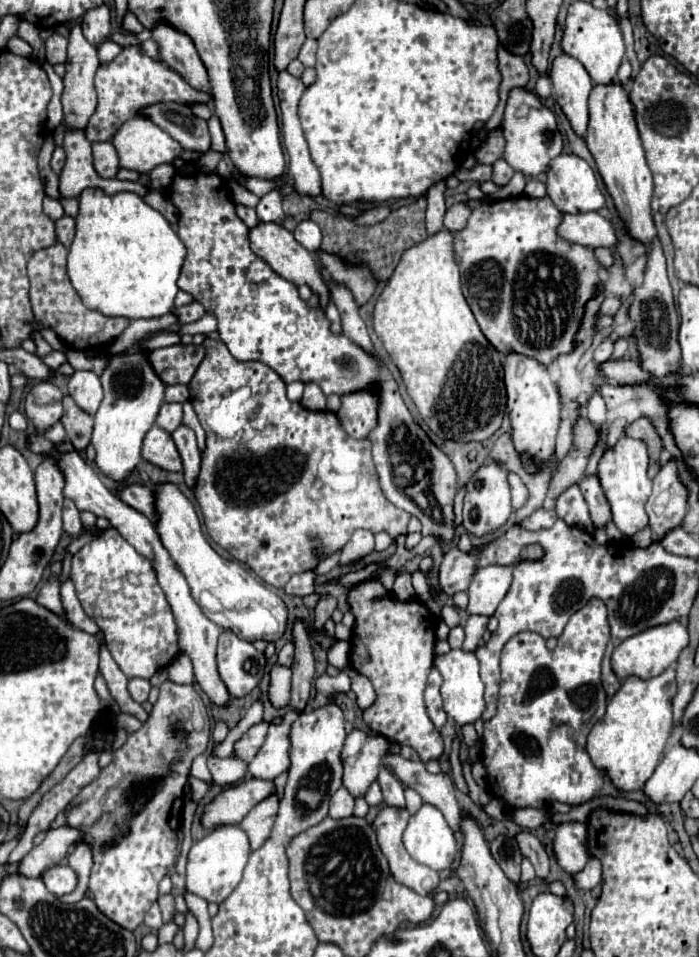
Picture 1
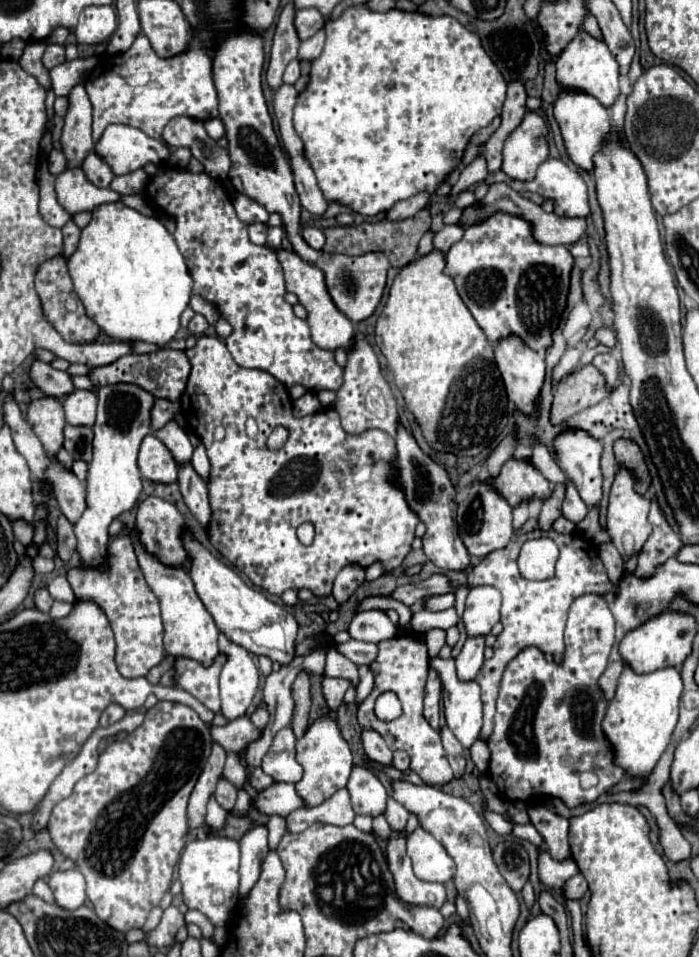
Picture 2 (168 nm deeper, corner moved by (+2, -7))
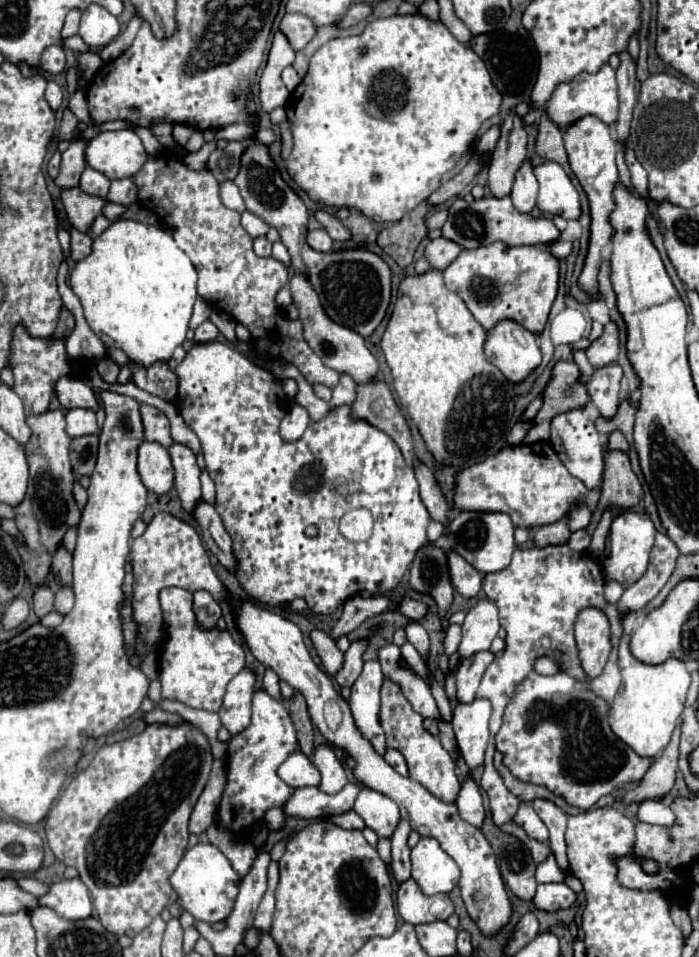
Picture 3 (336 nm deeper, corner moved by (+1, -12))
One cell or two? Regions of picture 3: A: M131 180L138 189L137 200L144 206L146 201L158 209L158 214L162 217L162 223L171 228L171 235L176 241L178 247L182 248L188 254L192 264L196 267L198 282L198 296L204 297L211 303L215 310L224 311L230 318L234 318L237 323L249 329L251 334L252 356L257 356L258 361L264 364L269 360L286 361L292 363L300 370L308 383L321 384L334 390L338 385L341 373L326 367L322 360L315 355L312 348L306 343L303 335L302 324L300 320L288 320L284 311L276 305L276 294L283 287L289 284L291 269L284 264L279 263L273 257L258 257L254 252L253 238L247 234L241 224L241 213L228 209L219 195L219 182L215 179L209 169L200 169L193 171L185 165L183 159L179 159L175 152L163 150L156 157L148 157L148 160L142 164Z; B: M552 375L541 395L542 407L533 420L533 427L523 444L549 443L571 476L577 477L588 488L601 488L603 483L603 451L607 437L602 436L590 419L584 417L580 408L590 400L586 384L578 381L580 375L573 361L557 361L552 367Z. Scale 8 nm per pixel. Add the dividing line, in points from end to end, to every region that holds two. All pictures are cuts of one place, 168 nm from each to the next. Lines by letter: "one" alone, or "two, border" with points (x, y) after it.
A: one
B: two, border (579, 408), (571, 408), (564, 412), (559, 412), (549, 422), (550, 435), (548, 442)

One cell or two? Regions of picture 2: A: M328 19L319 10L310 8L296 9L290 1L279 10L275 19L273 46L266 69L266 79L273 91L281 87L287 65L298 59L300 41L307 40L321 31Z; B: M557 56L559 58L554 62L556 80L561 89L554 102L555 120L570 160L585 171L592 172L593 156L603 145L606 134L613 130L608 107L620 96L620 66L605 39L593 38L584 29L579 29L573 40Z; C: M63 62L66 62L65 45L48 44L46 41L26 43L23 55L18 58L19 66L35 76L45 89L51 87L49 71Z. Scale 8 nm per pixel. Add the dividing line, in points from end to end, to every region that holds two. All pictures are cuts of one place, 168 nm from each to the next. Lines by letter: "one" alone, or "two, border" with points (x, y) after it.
A: two, border (296, 9), (294, 11), (293, 24), (300, 40)
B: two, border (561, 87), (580, 89), (590, 93), (607, 107)
C: two, border (47, 43), (42, 53), (41, 62), (50, 70)

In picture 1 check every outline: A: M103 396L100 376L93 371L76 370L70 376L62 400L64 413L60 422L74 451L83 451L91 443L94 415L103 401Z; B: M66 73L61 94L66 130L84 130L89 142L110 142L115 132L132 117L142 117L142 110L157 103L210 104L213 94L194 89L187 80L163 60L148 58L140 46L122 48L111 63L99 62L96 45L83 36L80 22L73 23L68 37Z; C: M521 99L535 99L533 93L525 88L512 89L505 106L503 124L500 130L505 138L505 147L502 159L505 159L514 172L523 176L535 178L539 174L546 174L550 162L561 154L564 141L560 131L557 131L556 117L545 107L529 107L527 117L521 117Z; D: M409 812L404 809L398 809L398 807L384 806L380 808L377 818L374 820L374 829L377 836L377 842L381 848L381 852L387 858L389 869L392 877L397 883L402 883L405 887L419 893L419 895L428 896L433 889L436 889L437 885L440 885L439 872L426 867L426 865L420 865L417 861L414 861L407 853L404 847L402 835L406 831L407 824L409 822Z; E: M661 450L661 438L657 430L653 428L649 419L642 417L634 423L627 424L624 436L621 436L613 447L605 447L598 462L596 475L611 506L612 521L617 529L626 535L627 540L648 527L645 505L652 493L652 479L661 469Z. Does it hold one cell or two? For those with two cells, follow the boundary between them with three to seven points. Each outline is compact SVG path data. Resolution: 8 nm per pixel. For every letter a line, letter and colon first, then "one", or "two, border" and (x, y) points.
A: two, border (66, 392), (79, 407), (93, 416)
B: two, border (101, 63), (93, 76), (93, 86), (97, 95), (96, 106), (84, 130)
C: one
D: one
E: two, border (624, 436), (639, 438), (645, 444), (648, 457), (647, 475), (651, 480)

